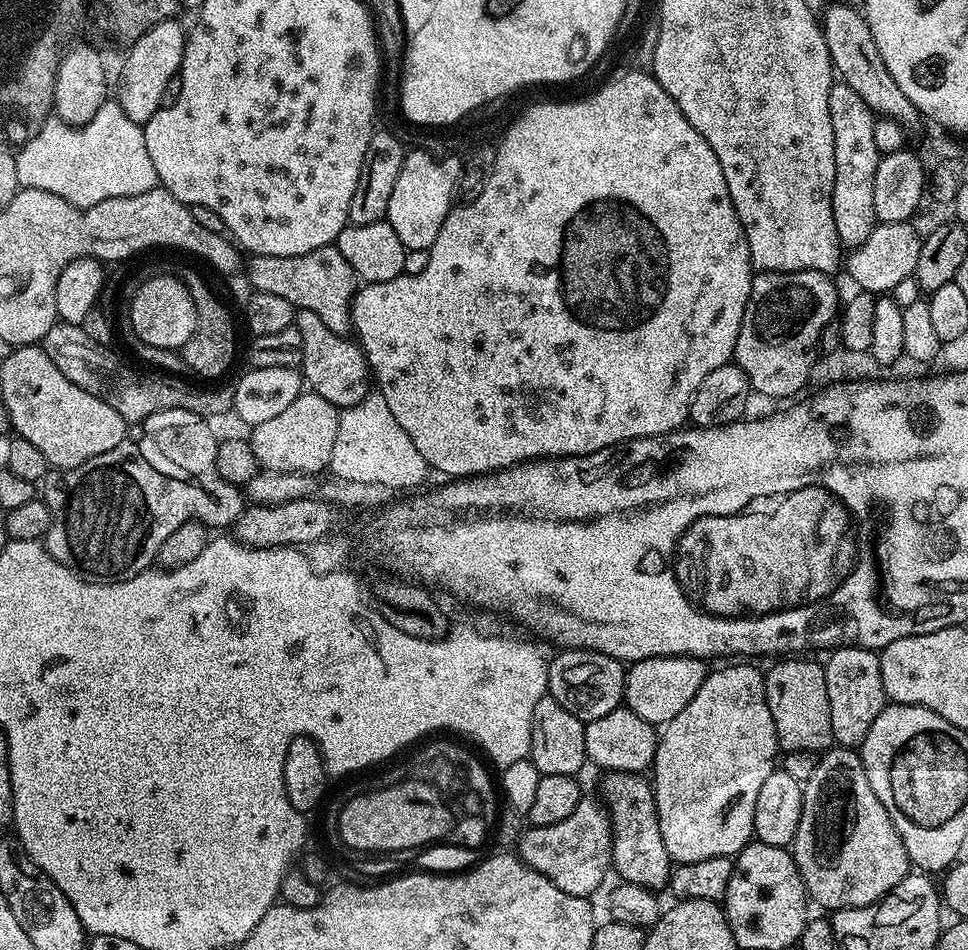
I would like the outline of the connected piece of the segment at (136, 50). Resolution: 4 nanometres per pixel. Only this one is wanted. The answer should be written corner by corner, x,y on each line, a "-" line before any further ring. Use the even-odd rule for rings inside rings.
179,19
163,20
158,22
150,30
142,33
137,40
131,41
128,57
120,68
120,89
115,89
114,96
126,110
126,118
130,118
135,124
144,125
153,114
161,108
166,94
166,82
178,75
186,60
186,28
179,24

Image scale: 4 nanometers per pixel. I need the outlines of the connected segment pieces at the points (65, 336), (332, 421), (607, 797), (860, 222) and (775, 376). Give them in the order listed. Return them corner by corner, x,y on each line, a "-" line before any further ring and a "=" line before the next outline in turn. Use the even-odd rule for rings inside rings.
57,322
42,341
44,352
74,382
74,386
82,386
86,394
94,394
94,398
102,398
106,406
118,410
118,414
129,425
139,425
141,420
150,418
159,412
181,408
205,418
220,416
223,412
231,413
233,389
220,388
217,392
191,392
188,388
179,388
176,384
167,384
164,380
155,380
152,376
139,376
132,368
127,368
105,345
94,342
90,334
79,324
=
301,392
278,418
269,418
266,422
251,429
250,443
258,458
261,469
270,472
311,472
320,474
328,468
334,454
334,438
338,438
338,422
341,409
335,408
326,398
316,392
=
609,771
605,776
602,800
612,820
612,868
615,875
617,872
621,881
643,888
667,889
674,862
662,842
653,785
643,775
634,772
=
842,82
833,83
828,101
830,102
830,126
834,126
834,190
832,191
834,230
838,230
841,245
851,250
866,241
878,223
874,214
874,174
878,174
878,162
882,154
874,142
874,126
877,117
870,110
870,106
866,106
864,99
=
806,270
805,272
756,272
755,275
753,275
752,278
752,285
750,286
750,298
746,302
746,314
742,314
742,326
738,330
738,342
734,346
734,350
732,351
733,357
734,357
734,363
740,367
741,370
746,374
746,378
750,382
750,386
752,387
753,393
758,397
760,396
773,396
776,400
784,400
787,401
789,398
795,397
797,394
795,392
800,392
803,390
804,387
809,387
809,380
811,378
811,368
812,363
817,359
818,356
818,349
820,347
820,335
822,334
822,330
826,330
826,322
830,322
831,320
837,319
838,316
838,309
841,307
842,304
842,296
840,300
840,296
838,293
836,293
836,284
834,281
832,281
833,277
829,275
827,272
815,272
814,270

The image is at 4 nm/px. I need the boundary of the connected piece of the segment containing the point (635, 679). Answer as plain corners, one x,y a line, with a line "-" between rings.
659,656
629,663
624,674
623,703
653,726
668,724
698,694
710,671
709,665
704,664
707,663
699,656

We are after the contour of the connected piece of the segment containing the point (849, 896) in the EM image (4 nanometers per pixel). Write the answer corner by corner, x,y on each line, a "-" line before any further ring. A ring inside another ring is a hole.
839,746
829,748
817,759
814,774
810,774
803,786
802,818
790,851
796,858
805,892
827,910
865,908
878,903
894,890
894,886
898,886
898,882
902,882
904,876
909,875
910,861
886,806
878,802
878,794
874,794
870,787
870,778
866,778
859,751

